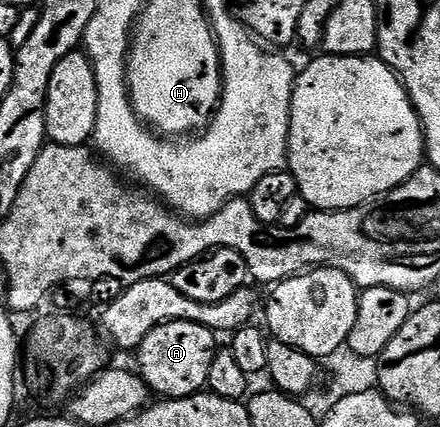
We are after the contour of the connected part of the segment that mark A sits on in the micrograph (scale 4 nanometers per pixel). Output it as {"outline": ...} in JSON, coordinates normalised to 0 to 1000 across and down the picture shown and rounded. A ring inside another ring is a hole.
{"outline":[[[384,754],[357,763],[316,803],[314,878],[345,920],[364,918],[370,932],[409,937],[423,927],[445,927],[470,909],[475,857],[493,822],[491,780],[448,754]]]}

